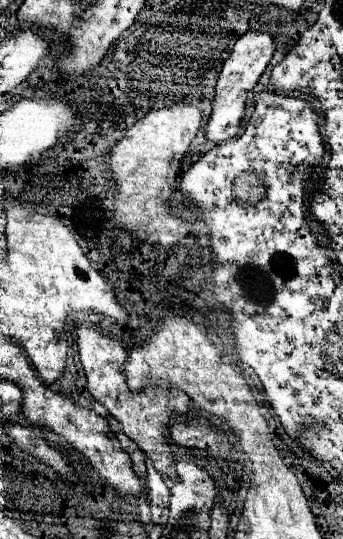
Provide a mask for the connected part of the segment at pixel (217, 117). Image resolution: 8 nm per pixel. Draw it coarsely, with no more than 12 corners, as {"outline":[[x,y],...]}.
{"outline":[[266,28],[246,32],[218,74],[206,126],[238,134],[248,96],[276,52]]}

